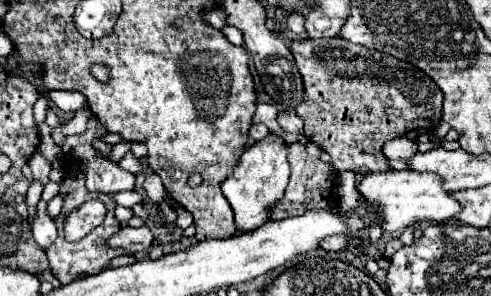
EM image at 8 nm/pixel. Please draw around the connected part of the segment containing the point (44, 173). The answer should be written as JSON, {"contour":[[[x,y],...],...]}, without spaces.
{"contour":[[[40,150],[34,154],[34,158],[28,162],[30,164],[30,168],[32,168],[32,176],[34,176],[34,180],[36,182],[40,182],[40,184],[46,184],[50,178],[50,170],[52,170],[52,164],[40,154]]]}

